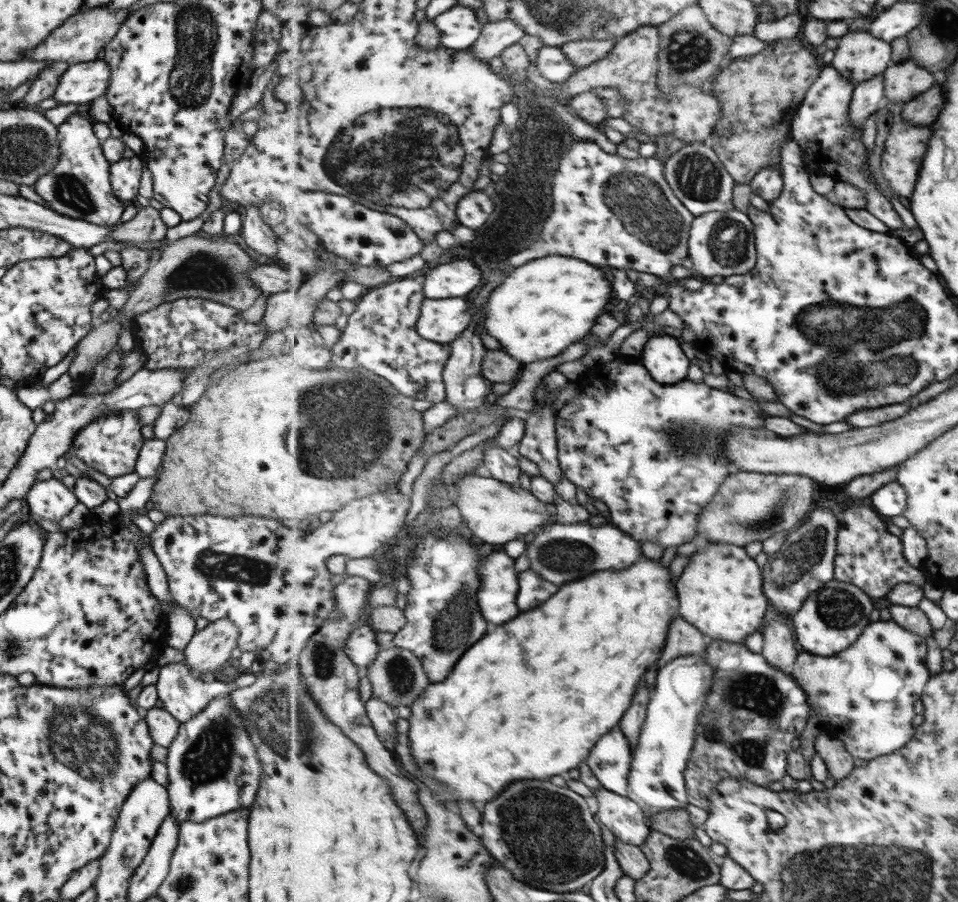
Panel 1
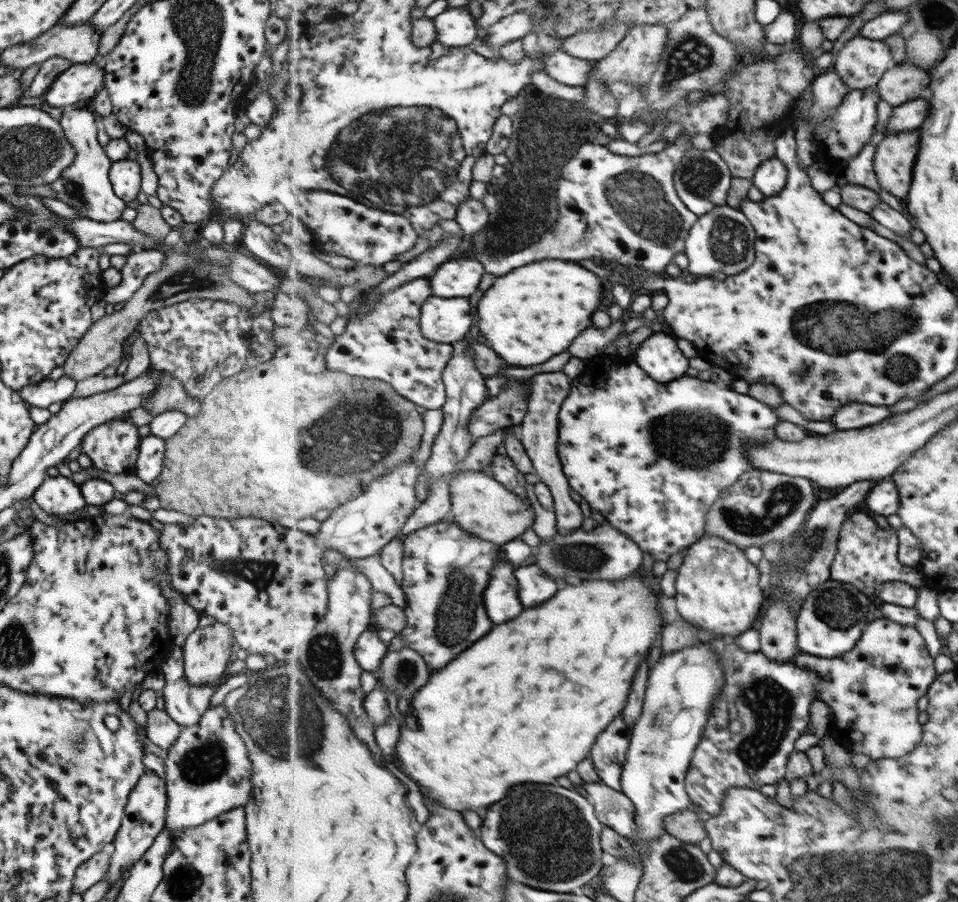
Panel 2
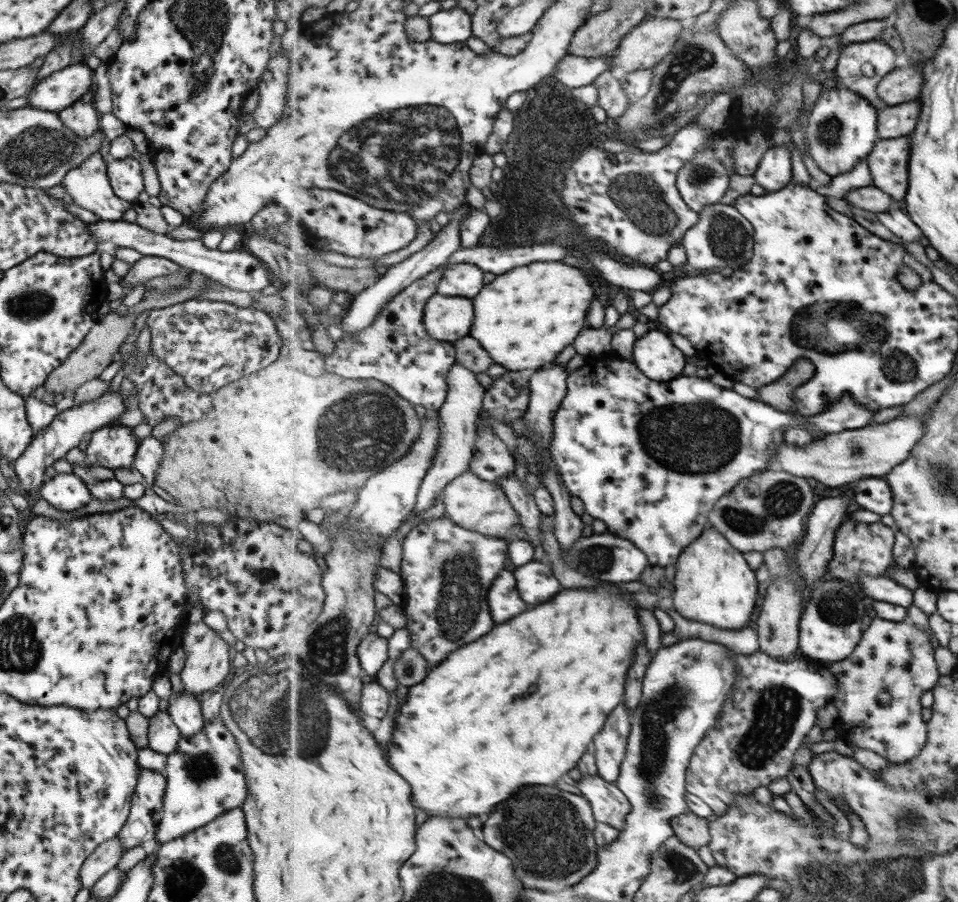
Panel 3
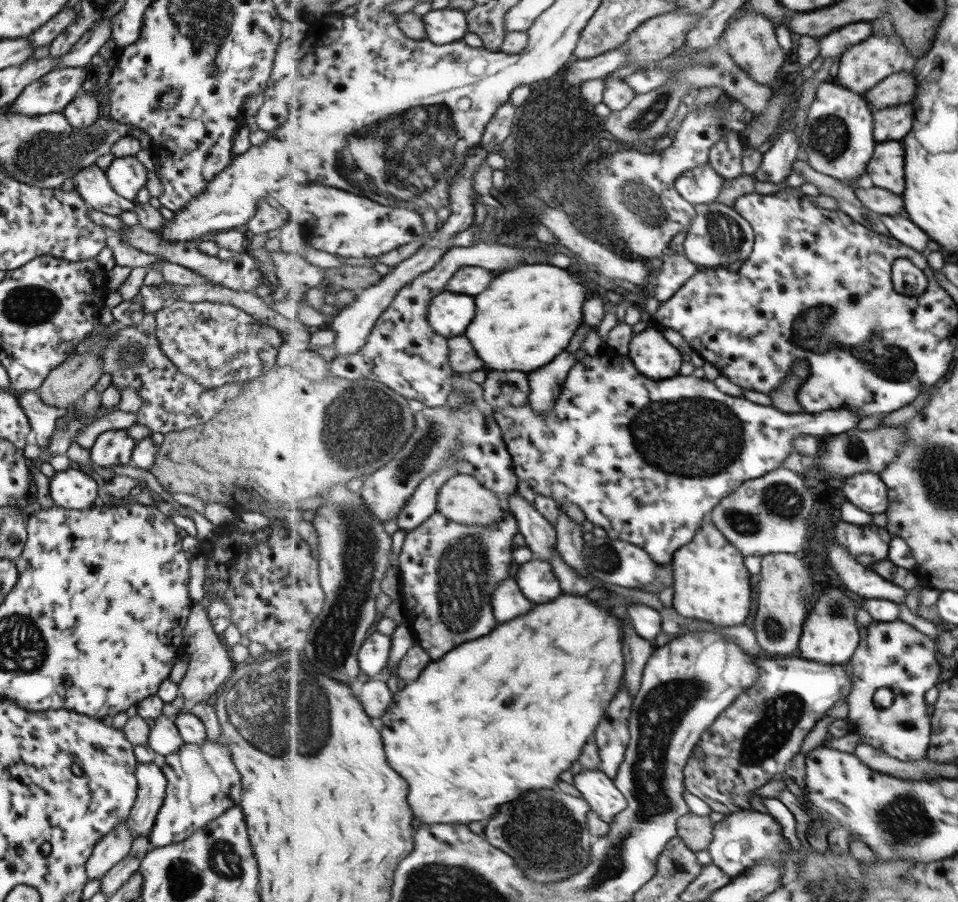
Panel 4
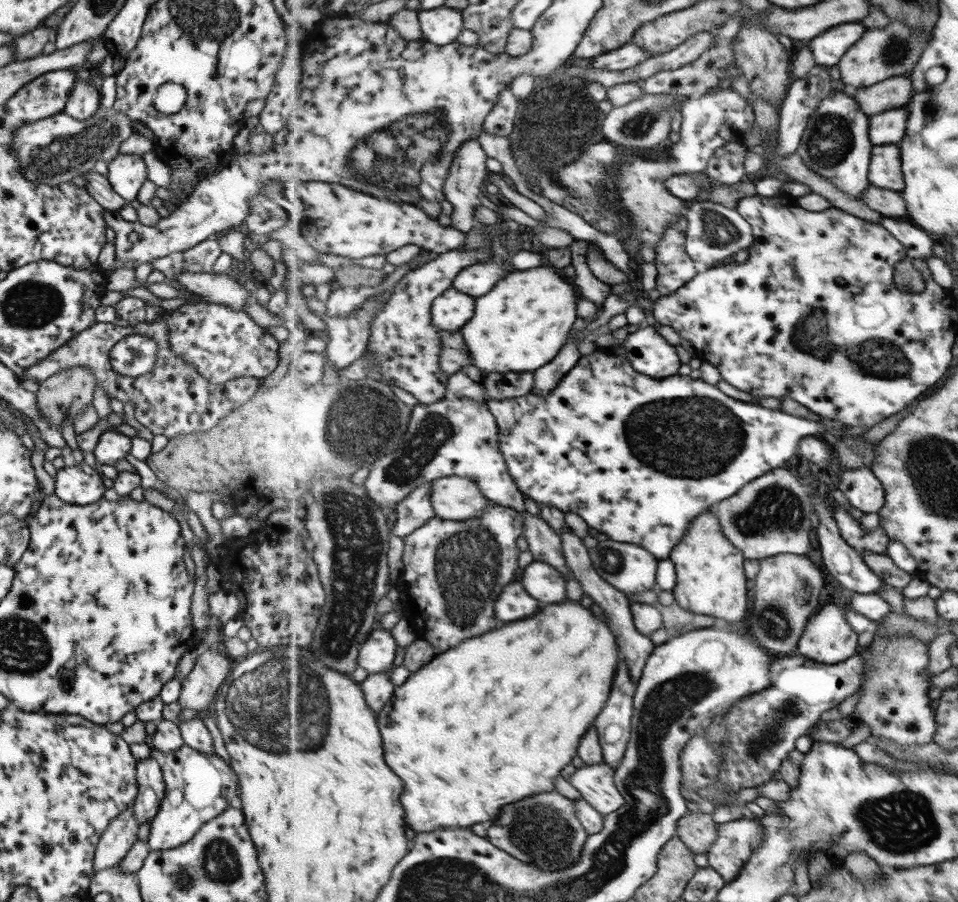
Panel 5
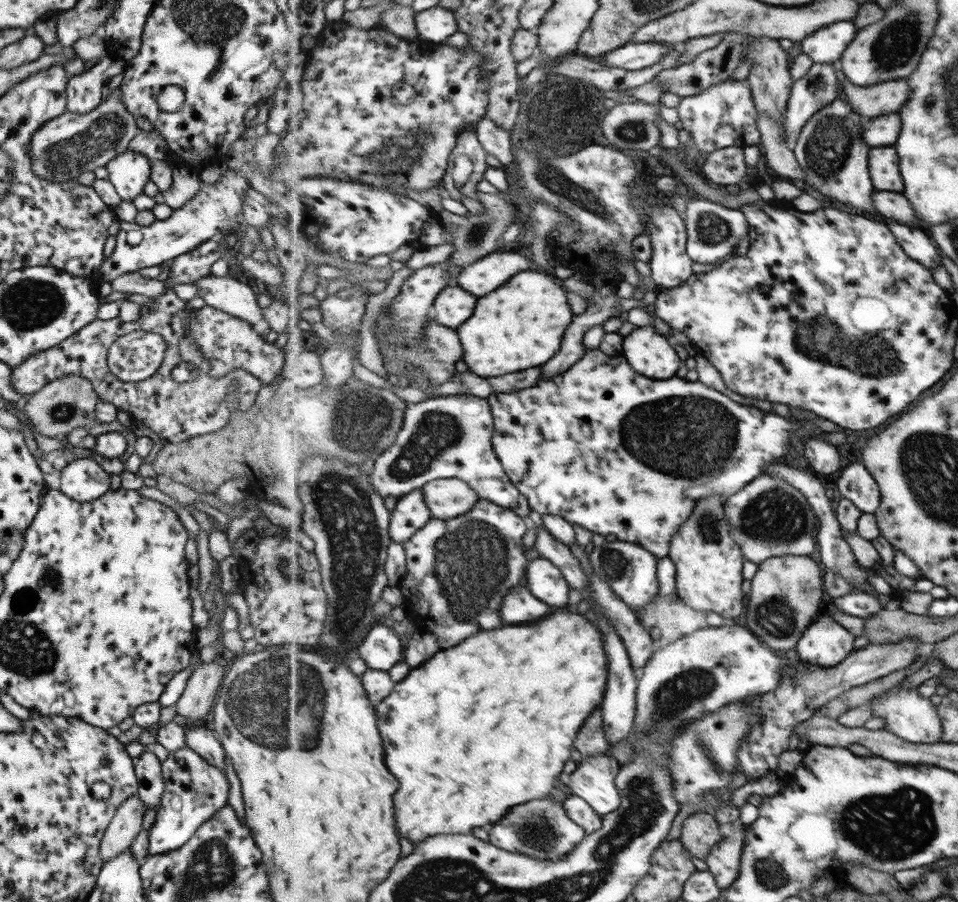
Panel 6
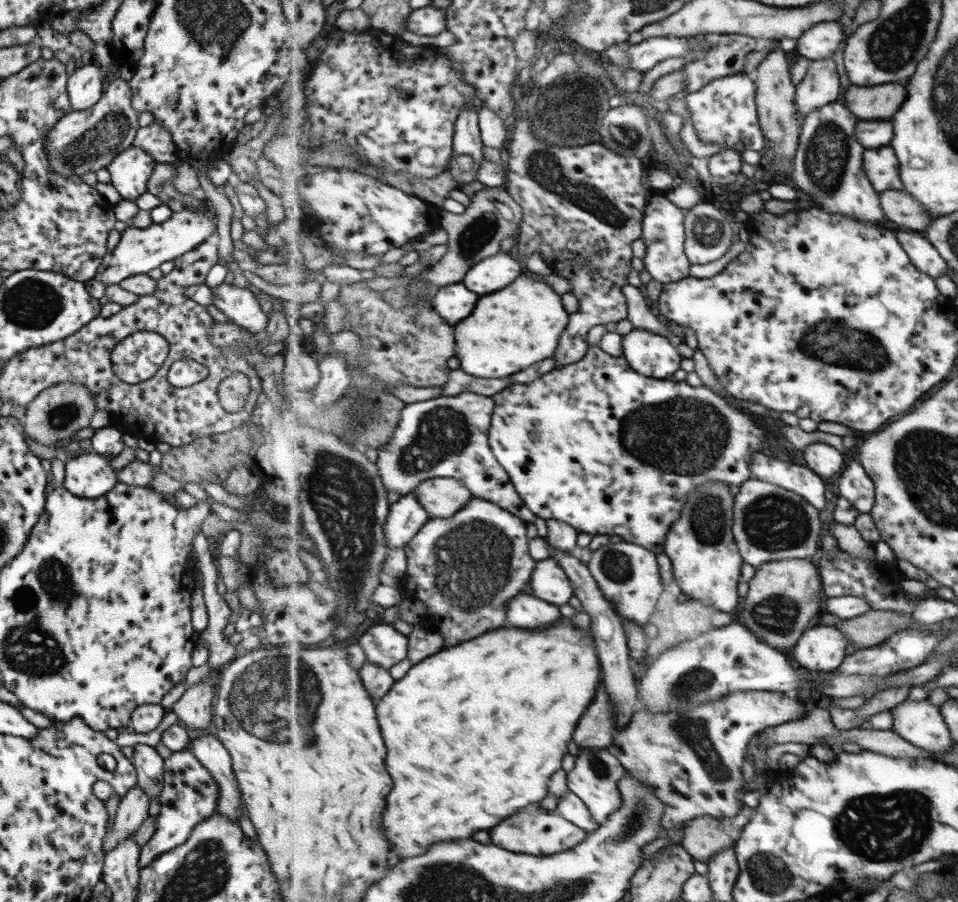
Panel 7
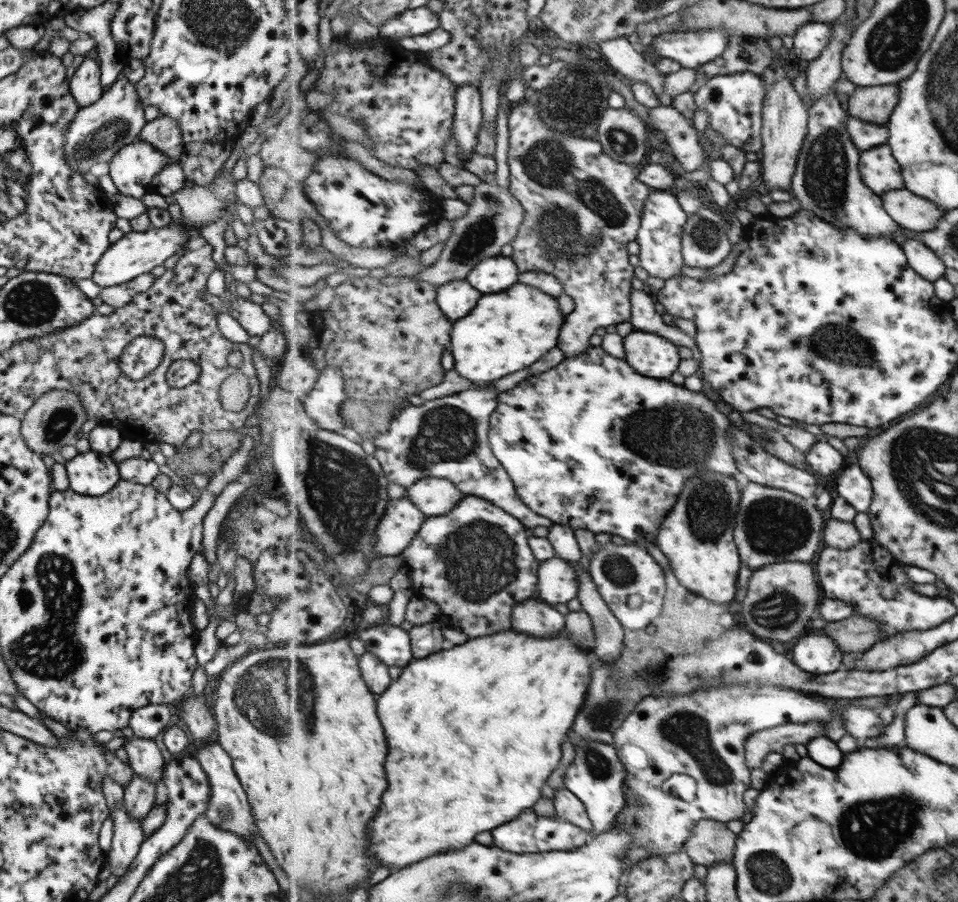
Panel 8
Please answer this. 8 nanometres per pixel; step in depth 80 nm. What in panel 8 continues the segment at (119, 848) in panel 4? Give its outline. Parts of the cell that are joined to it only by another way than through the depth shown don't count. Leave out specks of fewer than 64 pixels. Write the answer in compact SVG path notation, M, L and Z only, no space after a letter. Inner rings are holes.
M133 776L122 792L122 807L130 818L141 820L154 807L155 785L147 779Z

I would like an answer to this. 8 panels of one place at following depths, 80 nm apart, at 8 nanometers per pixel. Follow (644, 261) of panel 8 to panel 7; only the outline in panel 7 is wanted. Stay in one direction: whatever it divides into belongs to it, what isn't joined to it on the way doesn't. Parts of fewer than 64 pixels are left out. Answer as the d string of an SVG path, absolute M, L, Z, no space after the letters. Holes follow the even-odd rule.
M663 196L649 197L644 212L644 234L642 240L646 246L644 268L650 276L662 284L679 282L689 277L692 263L686 254L686 221L681 218L681 208Z

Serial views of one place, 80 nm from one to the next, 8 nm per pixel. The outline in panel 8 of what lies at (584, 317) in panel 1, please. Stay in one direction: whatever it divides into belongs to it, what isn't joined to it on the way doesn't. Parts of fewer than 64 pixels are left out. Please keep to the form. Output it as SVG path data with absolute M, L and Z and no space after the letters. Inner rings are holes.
M519 282L507 292L483 296L473 314L454 324L453 348L449 351L455 358L454 366L458 373L483 386L484 382L525 370L541 360L549 350L560 344L565 321L566 316L560 309L557 296L553 298L535 286Z

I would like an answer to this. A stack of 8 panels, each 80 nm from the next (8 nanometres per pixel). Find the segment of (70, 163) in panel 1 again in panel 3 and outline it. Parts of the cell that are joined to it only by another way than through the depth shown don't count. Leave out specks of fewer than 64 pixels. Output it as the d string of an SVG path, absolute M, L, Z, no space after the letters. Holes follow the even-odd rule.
M78 100L56 113L59 120L80 139L91 136L99 127L100 115L93 102L83 103ZM99 151L91 153L80 165L68 170L60 180L64 188L65 198L75 205L92 212L99 221L121 221L121 215L133 207L133 203L125 202L113 194L106 175L106 163Z

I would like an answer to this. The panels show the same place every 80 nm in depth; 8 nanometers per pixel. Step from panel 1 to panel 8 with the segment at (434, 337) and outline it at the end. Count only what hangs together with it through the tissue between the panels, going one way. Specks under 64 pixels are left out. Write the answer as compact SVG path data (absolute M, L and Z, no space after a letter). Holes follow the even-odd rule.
M467 279L455 280L438 288L437 304L445 316L455 322L469 316L481 296L483 293L469 284Z

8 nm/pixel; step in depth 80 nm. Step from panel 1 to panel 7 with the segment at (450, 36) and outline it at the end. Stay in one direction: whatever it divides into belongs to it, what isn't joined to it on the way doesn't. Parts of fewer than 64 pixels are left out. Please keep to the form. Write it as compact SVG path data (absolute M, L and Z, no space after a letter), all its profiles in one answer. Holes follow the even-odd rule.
M430 4L415 9L405 23L405 33L423 37L439 37L447 31L448 18L445 9L434 8Z

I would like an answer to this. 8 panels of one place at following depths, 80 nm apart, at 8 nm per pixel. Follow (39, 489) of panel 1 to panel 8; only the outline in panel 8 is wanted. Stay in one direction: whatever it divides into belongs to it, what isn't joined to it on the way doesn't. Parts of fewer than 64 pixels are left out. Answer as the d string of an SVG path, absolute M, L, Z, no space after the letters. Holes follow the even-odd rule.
M95 451L78 453L65 461L68 489L75 494L97 497L108 492L120 479L118 463L110 455Z

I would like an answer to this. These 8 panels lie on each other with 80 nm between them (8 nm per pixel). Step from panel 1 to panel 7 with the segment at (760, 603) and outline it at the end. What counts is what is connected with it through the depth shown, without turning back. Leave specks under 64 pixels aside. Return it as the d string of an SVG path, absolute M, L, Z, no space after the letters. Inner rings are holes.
M708 480L688 496L683 516L668 532L664 548L671 557L674 578L682 591L726 613L739 608L741 596L737 586L742 580L743 562L746 562L734 534L735 505L732 486L720 480Z

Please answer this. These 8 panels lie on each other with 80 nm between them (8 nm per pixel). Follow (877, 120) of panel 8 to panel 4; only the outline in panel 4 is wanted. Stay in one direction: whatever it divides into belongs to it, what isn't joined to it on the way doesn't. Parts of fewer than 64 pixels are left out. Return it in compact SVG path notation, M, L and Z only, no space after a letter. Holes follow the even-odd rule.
M901 71L885 78L876 88L865 93L873 111L911 103L917 94L918 80L913 72Z

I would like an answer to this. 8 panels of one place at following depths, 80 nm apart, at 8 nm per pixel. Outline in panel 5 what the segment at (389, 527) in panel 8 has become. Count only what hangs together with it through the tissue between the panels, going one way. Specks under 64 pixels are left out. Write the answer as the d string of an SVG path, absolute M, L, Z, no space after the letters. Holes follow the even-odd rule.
M434 481L426 482L417 487L405 500L401 501L396 509L397 518L391 529L392 534L404 539L436 516L436 511L431 504L433 483Z

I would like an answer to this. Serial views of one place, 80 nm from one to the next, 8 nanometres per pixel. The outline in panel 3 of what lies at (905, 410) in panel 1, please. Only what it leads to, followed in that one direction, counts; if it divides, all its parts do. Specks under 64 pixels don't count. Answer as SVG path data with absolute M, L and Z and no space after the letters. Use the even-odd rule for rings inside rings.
M594 357L586 359L586 364L574 372L571 372L568 378L568 393L561 403L560 409L556 412L554 418L554 433L551 441L550 457L556 466L558 475L565 481L568 491L573 497L579 497L585 504L587 514L593 518L597 518L605 522L607 530L621 538L629 539L636 543L641 550L648 554L650 565L659 565L661 567L667 564L675 565L685 548L691 545L699 538L704 530L709 526L708 514L717 505L725 494L730 493L741 481L752 477L754 474L759 474L771 470L774 464L776 454L780 452L781 446L786 442L784 432L789 426L799 425L808 431L821 431L827 433L840 433L860 428L865 428L872 424L871 420L875 418L875 411L869 410L863 405L859 406L857 401L851 398L845 398L841 402L826 410L823 414L817 416L805 417L805 423L802 425L795 421L795 417L791 413L777 410L776 407L769 403L758 399L745 398L741 394L737 394L733 389L723 389L707 378L700 378L696 375L674 378L671 382L659 382L645 376L632 359L608 357Z

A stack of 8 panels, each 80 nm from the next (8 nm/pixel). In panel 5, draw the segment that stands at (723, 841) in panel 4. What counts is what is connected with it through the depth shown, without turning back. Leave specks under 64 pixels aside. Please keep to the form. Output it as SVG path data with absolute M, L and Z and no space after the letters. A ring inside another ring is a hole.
M749 815L719 825L720 837L707 852L708 864L733 882L753 853L765 843L761 817Z

